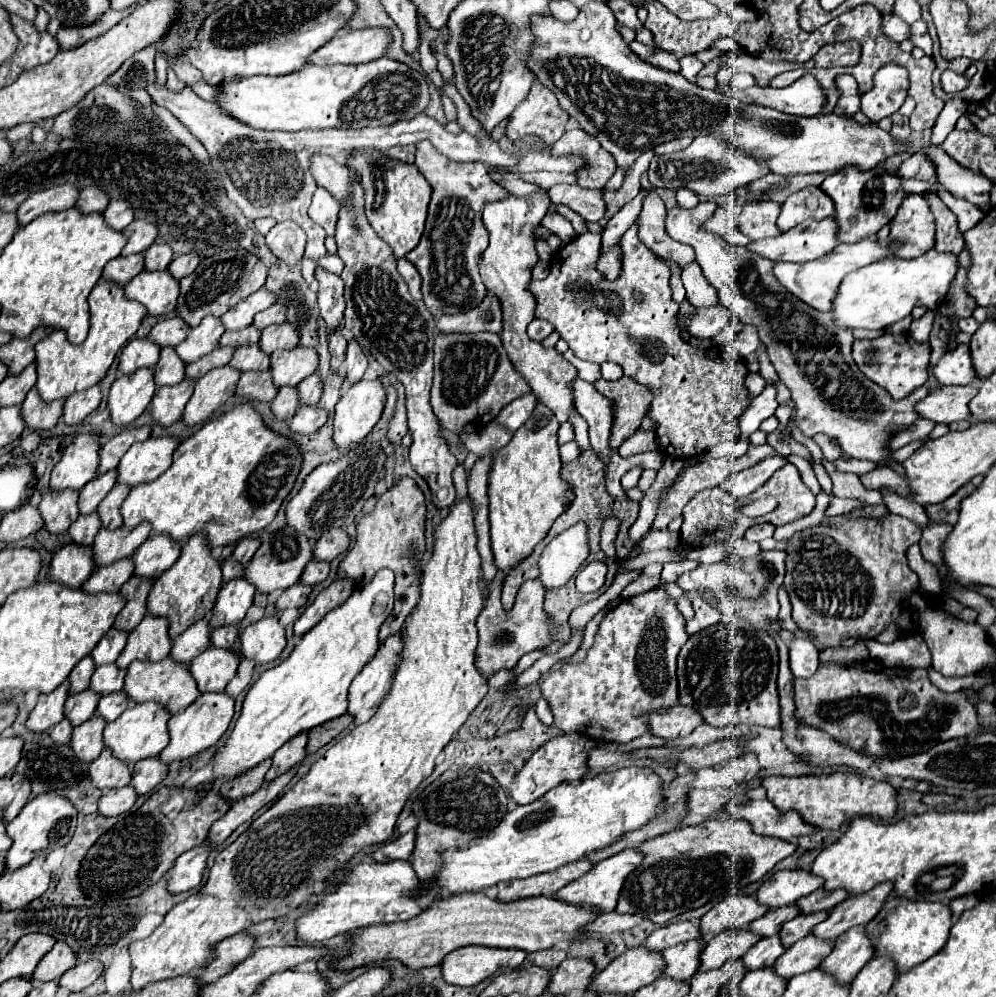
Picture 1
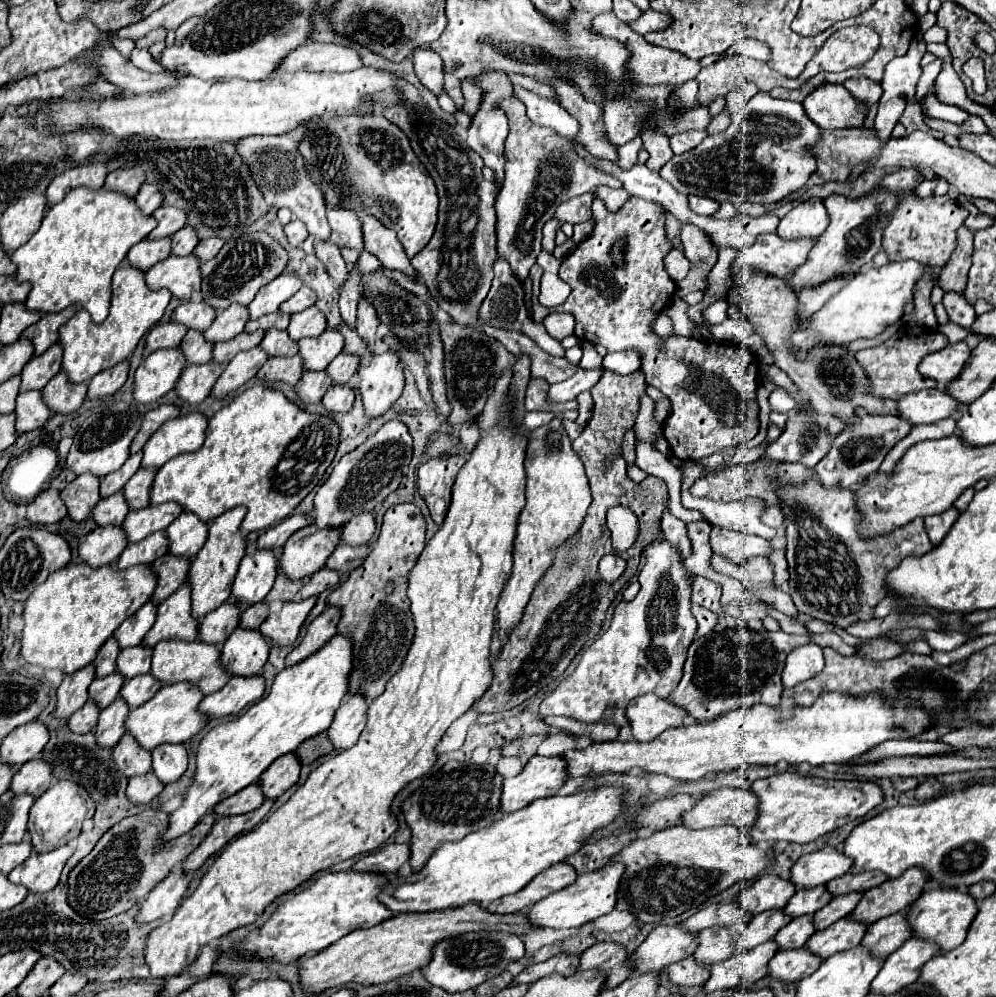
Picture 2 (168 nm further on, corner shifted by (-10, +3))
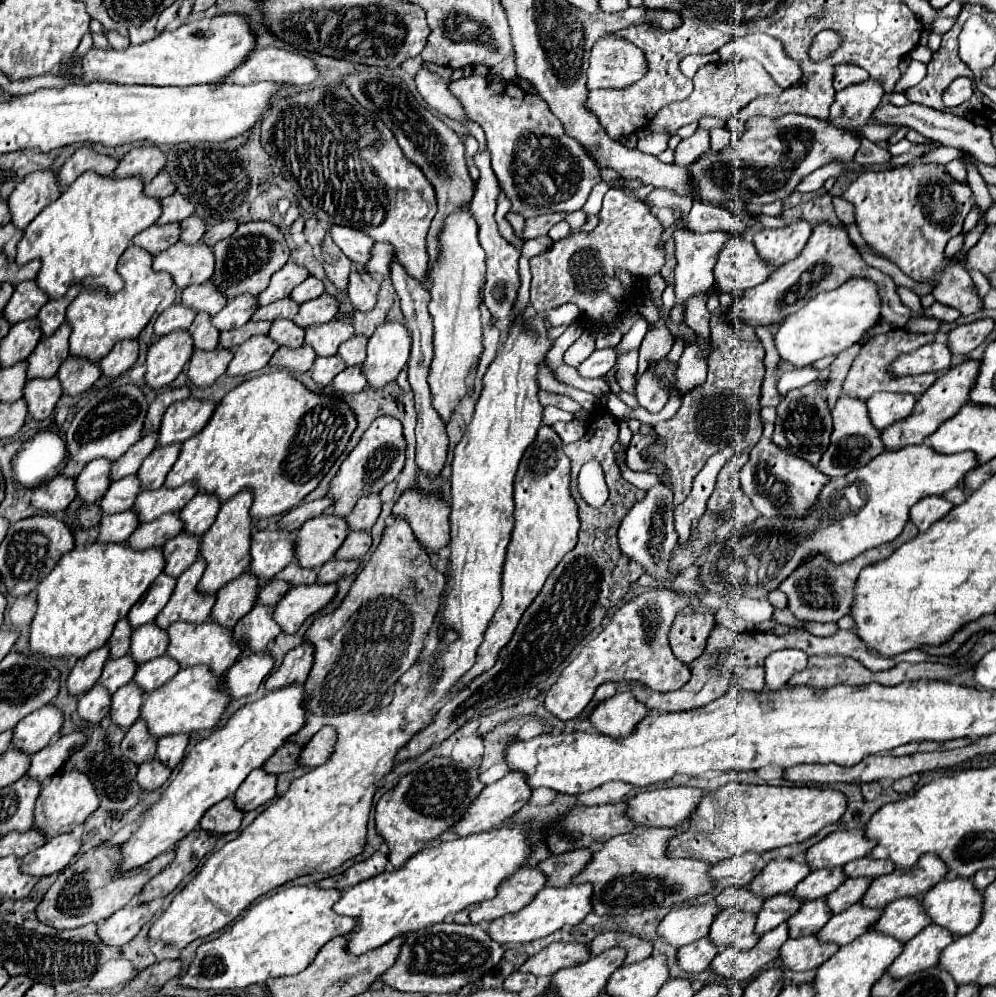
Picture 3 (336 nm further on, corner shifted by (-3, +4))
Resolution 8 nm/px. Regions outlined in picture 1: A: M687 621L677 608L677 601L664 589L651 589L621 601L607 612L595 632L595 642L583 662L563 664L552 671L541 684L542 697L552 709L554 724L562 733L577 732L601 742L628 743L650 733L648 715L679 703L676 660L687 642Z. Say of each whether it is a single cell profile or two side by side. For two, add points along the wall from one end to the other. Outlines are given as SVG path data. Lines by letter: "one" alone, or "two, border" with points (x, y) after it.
A: one

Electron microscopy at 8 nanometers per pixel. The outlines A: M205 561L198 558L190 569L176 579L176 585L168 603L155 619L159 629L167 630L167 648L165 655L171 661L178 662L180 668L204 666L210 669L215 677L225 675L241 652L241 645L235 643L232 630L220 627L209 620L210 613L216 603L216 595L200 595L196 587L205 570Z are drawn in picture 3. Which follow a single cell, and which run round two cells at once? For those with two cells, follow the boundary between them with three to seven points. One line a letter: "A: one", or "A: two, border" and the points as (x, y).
A: two, border (208, 620), (206, 619), (200, 623), (175, 622), (167, 629)

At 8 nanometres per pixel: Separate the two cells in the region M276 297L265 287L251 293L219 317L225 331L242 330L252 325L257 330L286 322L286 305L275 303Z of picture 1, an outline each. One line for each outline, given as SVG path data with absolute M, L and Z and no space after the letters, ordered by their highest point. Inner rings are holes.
M262 287L230 308L227 313L219 317L219 321L223 324L225 331L242 330L252 325L253 317L262 310L270 308L275 303L275 299L274 294Z
M273 303L267 310L262 310L253 317L252 326L257 330L265 330L267 326L284 324L286 322L286 305Z

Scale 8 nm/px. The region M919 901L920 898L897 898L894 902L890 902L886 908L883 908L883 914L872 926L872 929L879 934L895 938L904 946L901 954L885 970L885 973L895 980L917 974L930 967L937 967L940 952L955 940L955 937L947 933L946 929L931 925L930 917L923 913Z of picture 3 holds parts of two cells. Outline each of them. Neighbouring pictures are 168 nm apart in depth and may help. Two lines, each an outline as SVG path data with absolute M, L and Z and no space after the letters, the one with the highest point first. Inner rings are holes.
M905 897L890 902L883 908L883 914L873 924L872 929L905 944L926 926L931 925L930 917L923 913L919 901L920 898Z
M928 925L914 938L903 944L904 949L886 968L885 973L895 980L937 967L940 952L955 940L941 926Z

